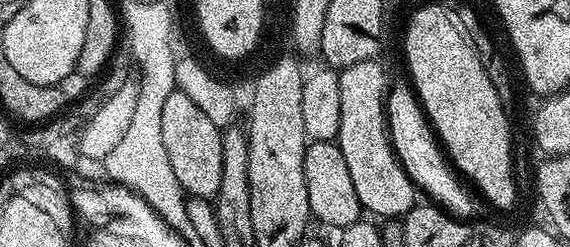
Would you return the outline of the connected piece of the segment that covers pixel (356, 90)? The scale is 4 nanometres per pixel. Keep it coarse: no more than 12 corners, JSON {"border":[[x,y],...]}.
{"border":[[379,58],[339,72],[346,157],[361,208],[396,221],[418,191],[388,137]]}

